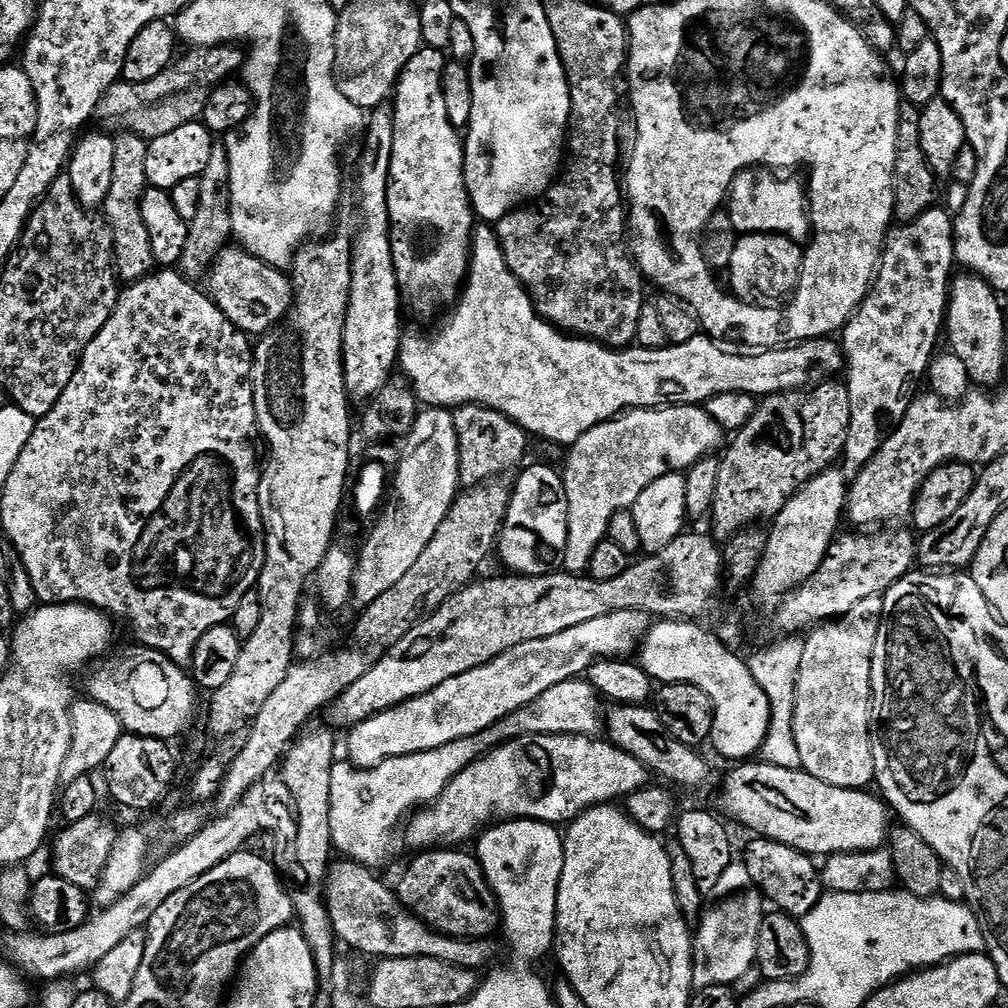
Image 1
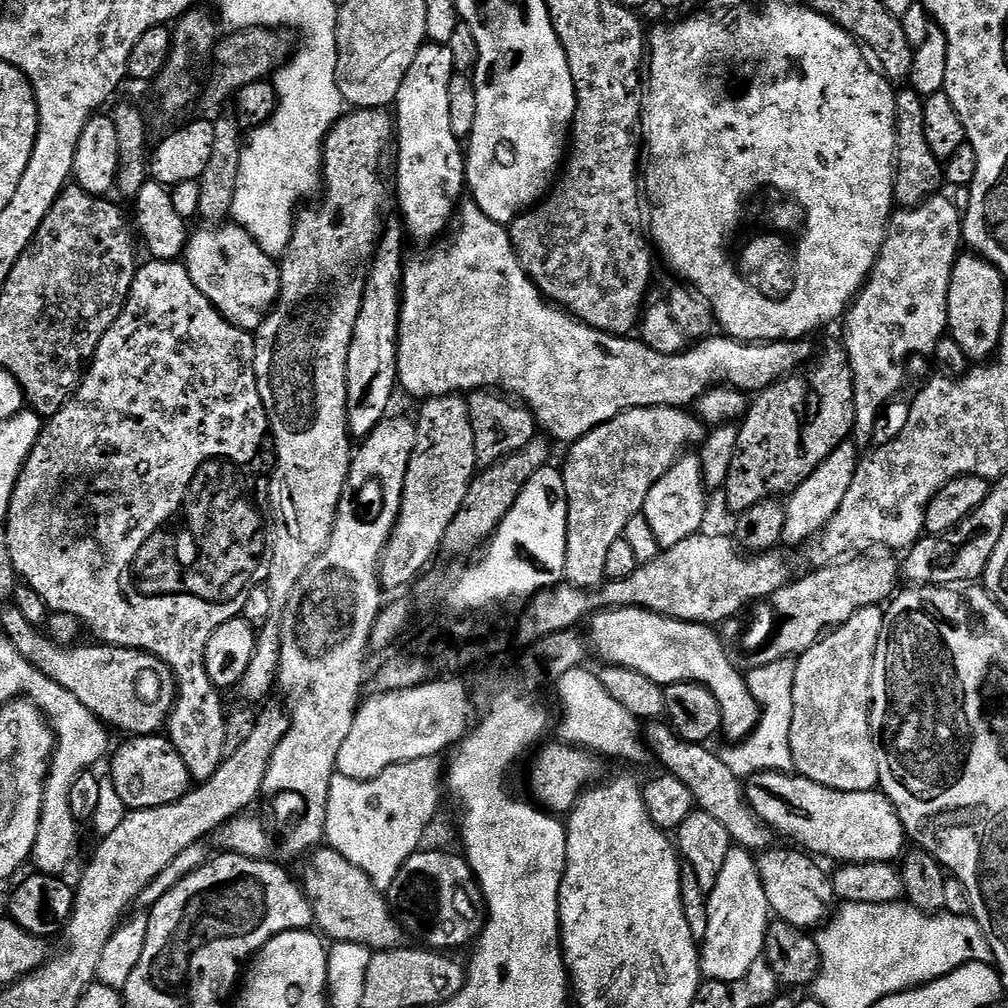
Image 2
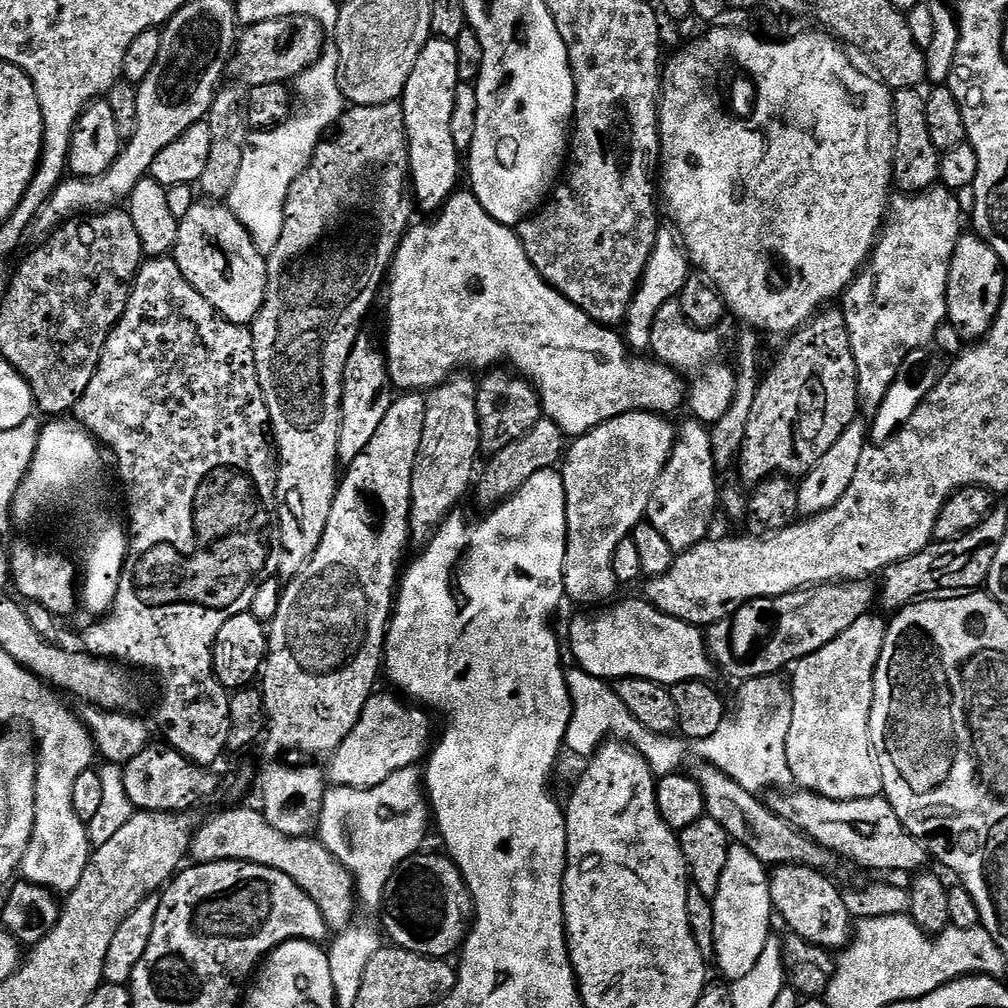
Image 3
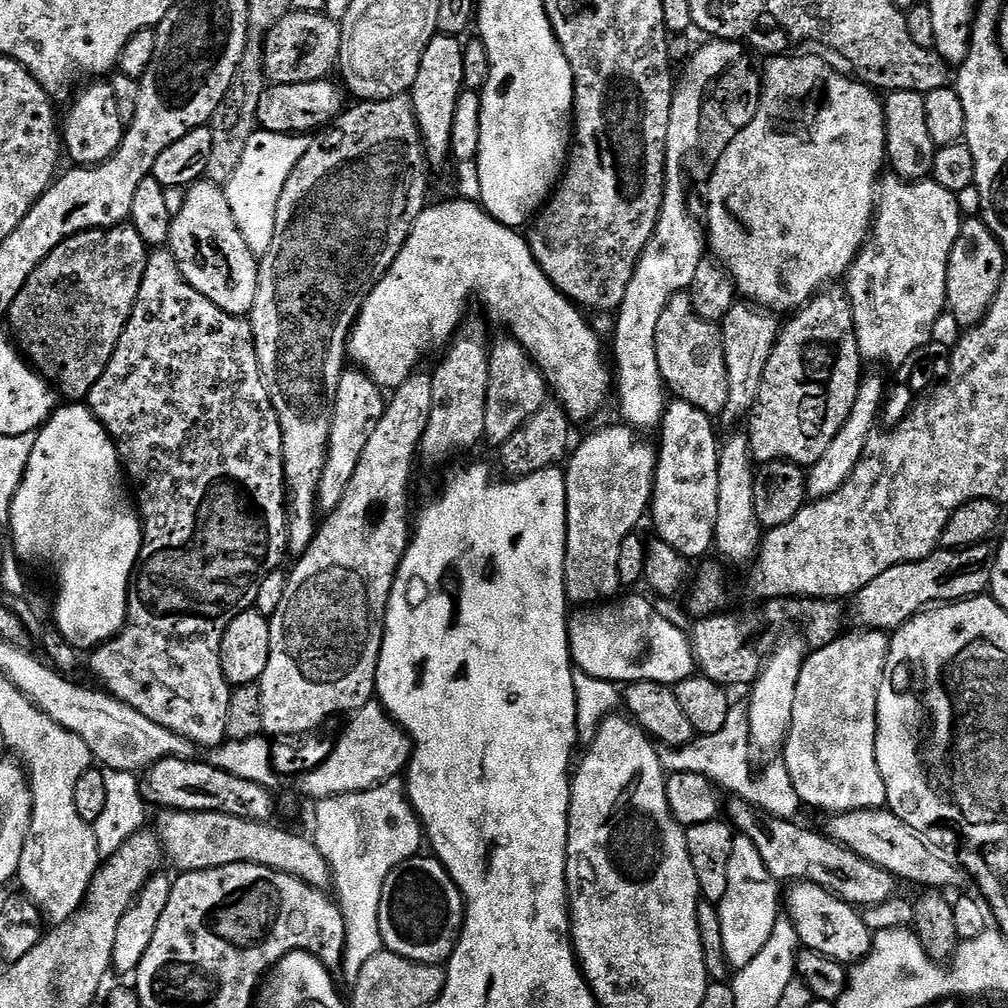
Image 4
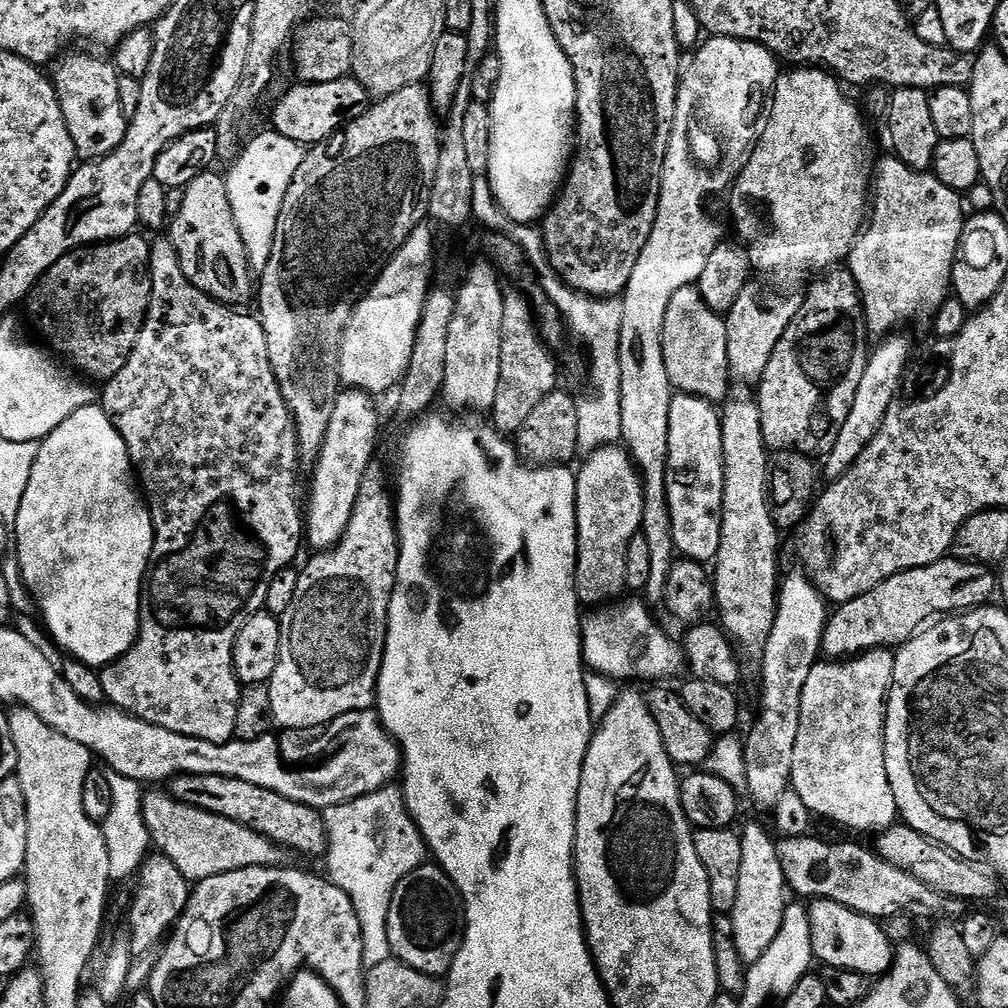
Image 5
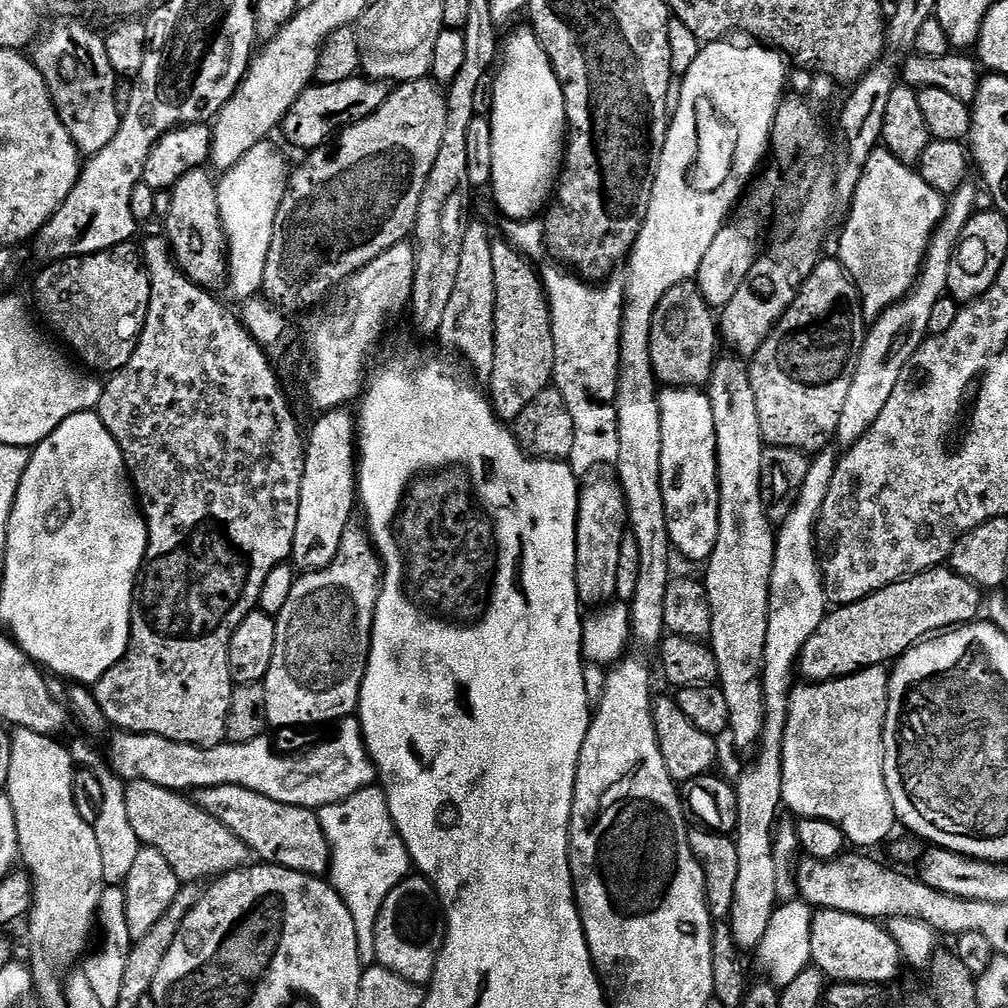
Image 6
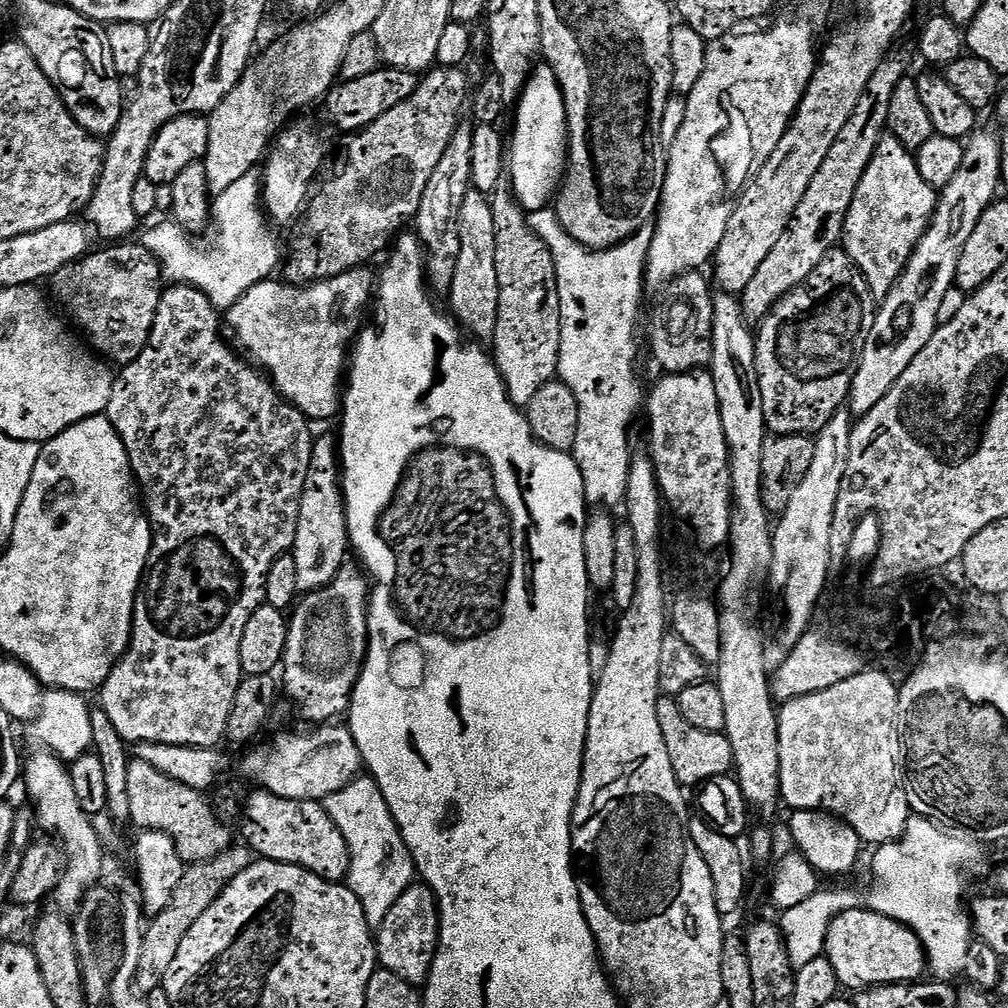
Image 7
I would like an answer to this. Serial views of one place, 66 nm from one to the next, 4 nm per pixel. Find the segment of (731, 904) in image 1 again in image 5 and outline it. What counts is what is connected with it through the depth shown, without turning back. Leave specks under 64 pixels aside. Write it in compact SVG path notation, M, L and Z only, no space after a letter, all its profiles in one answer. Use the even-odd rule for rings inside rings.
M748 824L744 832L739 833L741 862L737 876L738 888L730 913L730 919L732 919L730 938L738 954L746 962L756 961L774 941L774 936L778 934L782 924L786 905L786 898L784 898L786 885L780 859L776 854L777 843L772 840L773 833L769 832L760 824Z

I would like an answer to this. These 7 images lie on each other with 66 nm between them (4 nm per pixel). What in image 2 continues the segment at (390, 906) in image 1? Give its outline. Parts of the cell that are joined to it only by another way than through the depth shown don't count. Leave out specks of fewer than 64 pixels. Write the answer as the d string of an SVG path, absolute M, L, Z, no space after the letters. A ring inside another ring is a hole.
M321 846L307 857L306 863L302 891L312 908L315 927L329 941L358 943L376 952L401 947L400 928L395 920L397 917L385 893L374 887L369 876L358 870L354 862L346 862L346 858L342 858L335 847Z

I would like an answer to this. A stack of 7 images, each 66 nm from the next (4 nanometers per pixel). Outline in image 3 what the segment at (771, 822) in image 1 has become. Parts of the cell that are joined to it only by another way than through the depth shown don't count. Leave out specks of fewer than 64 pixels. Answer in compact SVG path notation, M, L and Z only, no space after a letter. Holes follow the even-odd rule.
M772 790L767 793L766 803L799 832L818 842L818 846L830 850L837 858L844 859L845 856L864 868L873 868L876 872L916 874L927 865L924 863L929 863L924 841L908 833L883 795L861 800L830 800L817 792Z

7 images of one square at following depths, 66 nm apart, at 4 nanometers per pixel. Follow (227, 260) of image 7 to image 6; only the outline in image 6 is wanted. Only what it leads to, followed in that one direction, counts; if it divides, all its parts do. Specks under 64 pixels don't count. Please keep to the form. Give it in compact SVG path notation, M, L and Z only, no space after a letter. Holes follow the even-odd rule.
M272 142L256 144L250 154L246 154L219 177L218 204L224 234L228 237L230 267L226 291L237 296L240 302L255 297L263 289L270 246L274 242L274 222L289 183L290 167Z

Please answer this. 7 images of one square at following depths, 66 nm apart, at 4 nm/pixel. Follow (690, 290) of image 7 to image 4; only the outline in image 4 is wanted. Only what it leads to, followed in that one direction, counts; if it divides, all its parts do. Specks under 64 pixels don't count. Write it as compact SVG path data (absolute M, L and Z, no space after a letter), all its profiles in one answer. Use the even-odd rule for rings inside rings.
M688 292L674 294L674 298L666 302L666 310L662 310L662 319L658 322L654 346L658 346L658 370L673 397L684 400L690 406L698 406L698 410L703 412L719 414L724 411L728 379L720 324L703 320L694 310Z

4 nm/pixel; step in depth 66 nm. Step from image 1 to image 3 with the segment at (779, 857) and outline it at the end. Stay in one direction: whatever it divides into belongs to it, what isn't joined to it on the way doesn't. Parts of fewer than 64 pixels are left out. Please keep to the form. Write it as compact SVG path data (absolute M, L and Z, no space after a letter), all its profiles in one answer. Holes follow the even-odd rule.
M797 864L773 867L768 882L772 907L775 915L788 923L789 933L827 950L843 950L852 938L854 917L847 912L844 892L836 889L826 877L824 872Z

